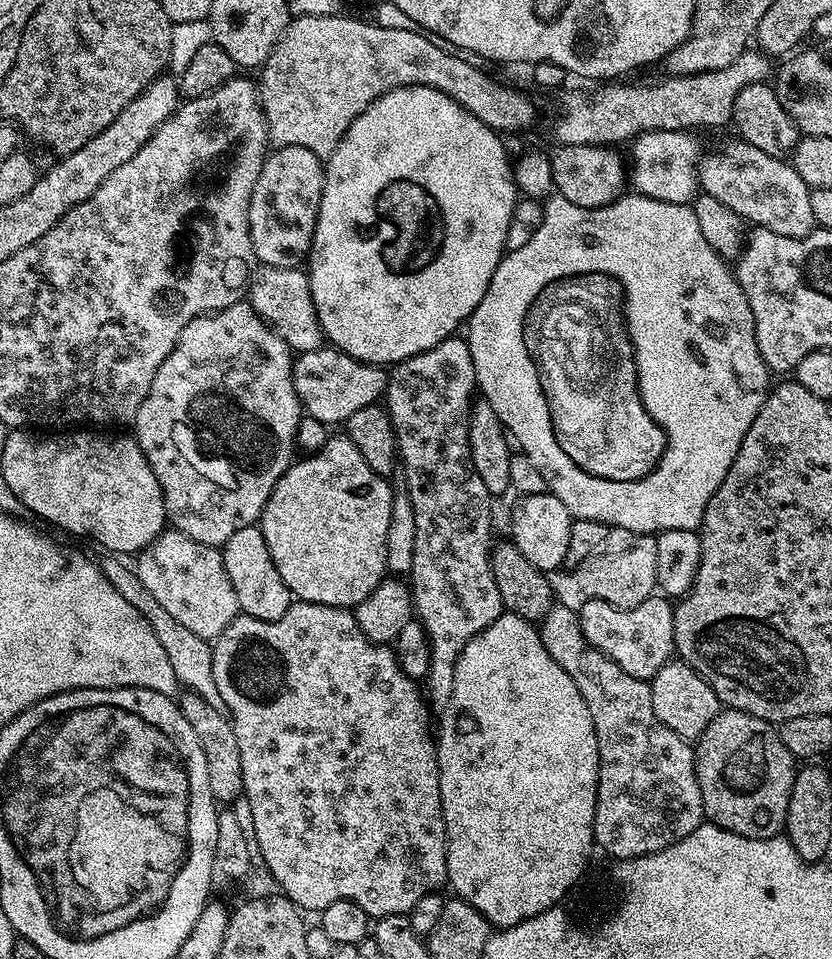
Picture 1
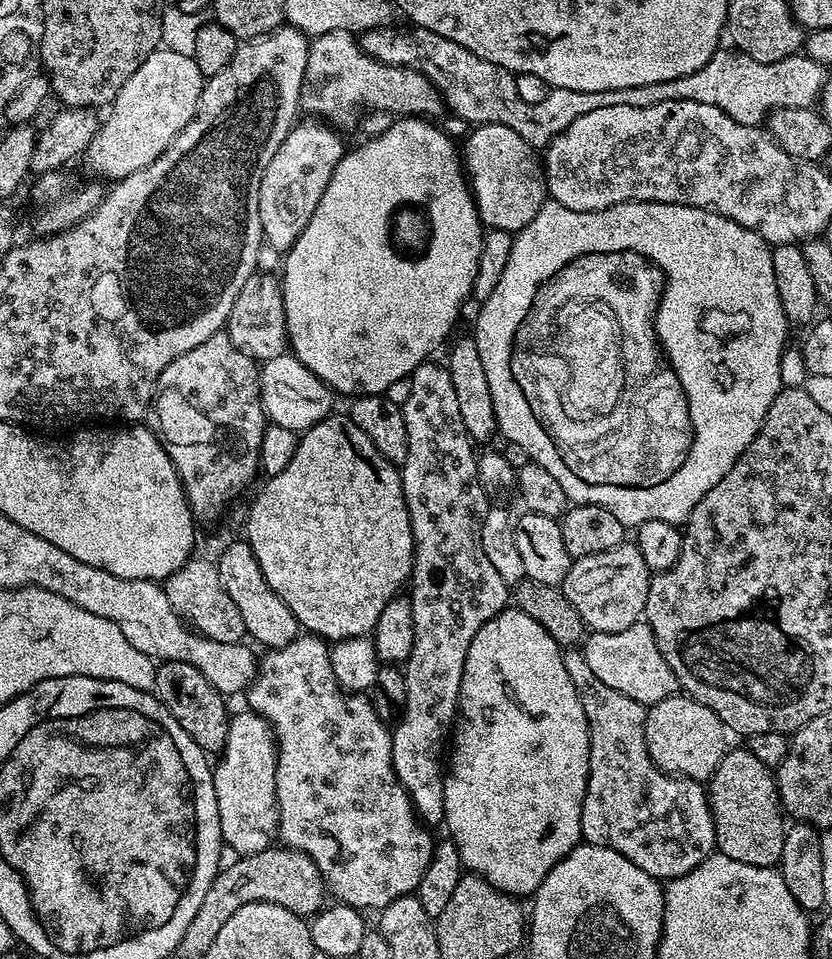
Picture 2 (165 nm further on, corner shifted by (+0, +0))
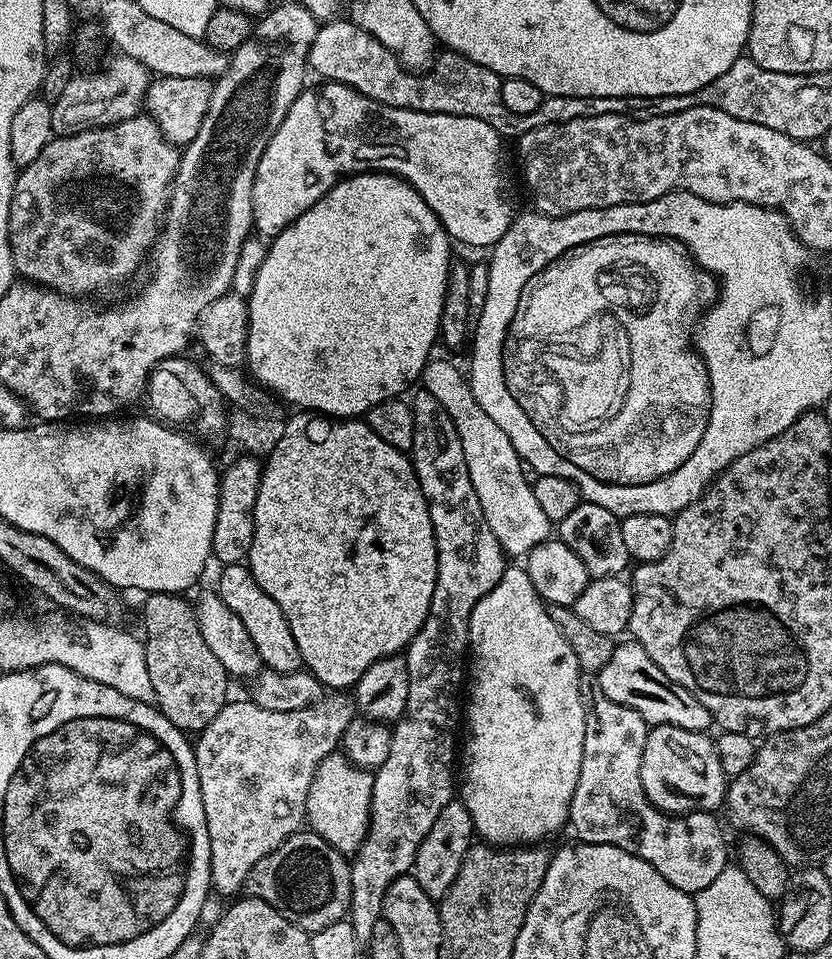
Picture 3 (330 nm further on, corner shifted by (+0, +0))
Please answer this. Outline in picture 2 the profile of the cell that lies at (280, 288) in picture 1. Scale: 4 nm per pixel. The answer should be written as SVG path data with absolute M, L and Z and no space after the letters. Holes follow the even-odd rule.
M253 274L250 278L246 278L246 286L242 286L238 298L234 298L234 306L228 315L226 331L235 340L237 346L257 361L263 362L287 353L290 345L286 330L281 277L260 275Z

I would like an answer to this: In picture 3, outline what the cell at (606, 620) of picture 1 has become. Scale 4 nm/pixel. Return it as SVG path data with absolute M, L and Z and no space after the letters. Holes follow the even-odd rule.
M627 643L616 644L614 654L610 654L610 662L606 662L606 666L598 673L602 694L606 694L610 702L618 702L618 706L630 706L630 710L638 710L638 714L642 714L650 726L669 724L680 726L682 730L708 732L714 724L710 710L706 710L706 706L702 706L702 702L698 702L690 690L666 678L666 674L654 666L650 654L646 654L640 644Z

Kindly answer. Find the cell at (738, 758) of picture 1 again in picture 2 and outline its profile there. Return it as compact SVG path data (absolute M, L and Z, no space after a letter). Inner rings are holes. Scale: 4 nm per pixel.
M746 746L729 747L722 762L712 771L706 791L719 852L738 862L750 862L752 866L770 868L779 865L786 813L780 806L780 791L776 788L773 769L754 758Z

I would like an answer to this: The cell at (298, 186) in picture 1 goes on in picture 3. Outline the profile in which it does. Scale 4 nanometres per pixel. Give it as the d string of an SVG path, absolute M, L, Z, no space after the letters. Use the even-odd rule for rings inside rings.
M324 82L319 86L321 88L305 87L300 97L290 106L286 118L282 118L282 126L278 126L278 130L274 130L274 138L270 138L266 150L262 150L262 158L258 162L258 170L254 174L254 186L252 187L252 226L257 233L260 231L265 238L271 238L282 230L286 230L286 226L290 226L290 222L294 222L299 216L306 214L306 210L310 210L310 206L314 206L314 202L322 199L339 180L343 180L346 176L355 176L358 172L388 172L391 176L397 176L399 180L404 180L418 192L426 202L426 206L430 206L430 210L434 210L434 214L442 222L449 237L457 245L459 245L458 243L469 244L472 248L488 250L500 241L502 234L506 234L506 230L510 230L513 220L518 215L518 209L516 209L516 200L512 197L512 172L508 169L508 156L504 153L505 141L500 133L494 130L494 126L482 122L482 118L442 114L441 112L419 112L398 106L386 106L382 102L374 102L370 98L366 98L361 92L345 84Z

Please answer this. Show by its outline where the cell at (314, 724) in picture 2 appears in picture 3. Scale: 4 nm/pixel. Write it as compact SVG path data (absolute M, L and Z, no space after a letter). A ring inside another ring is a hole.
M343 754L327 756L318 766L306 794L304 814L307 827L334 846L334 850L355 854L362 846L372 813L372 777L369 769L354 766Z

